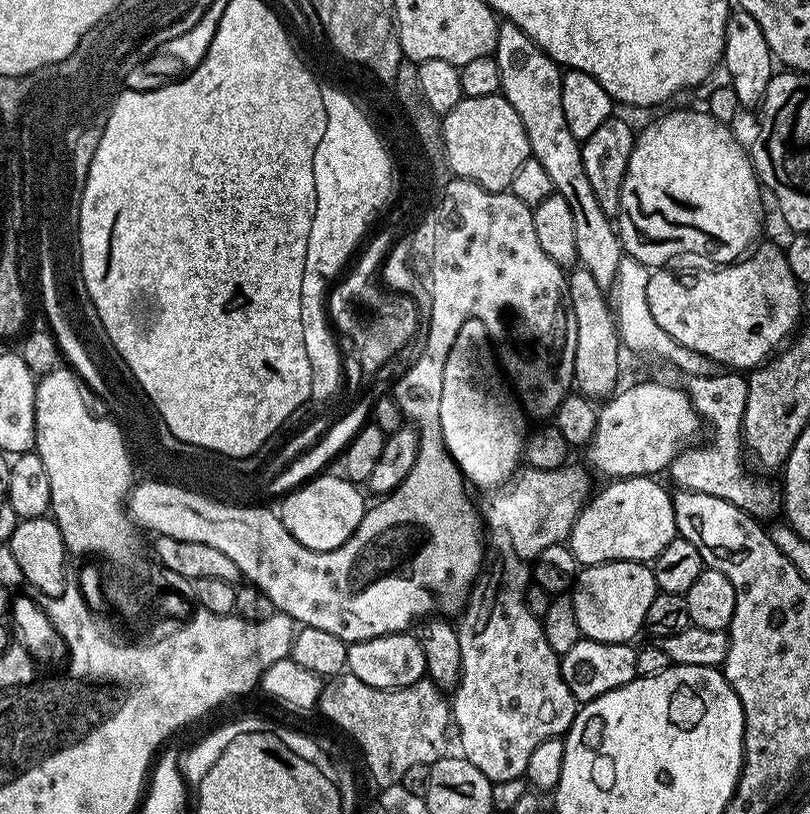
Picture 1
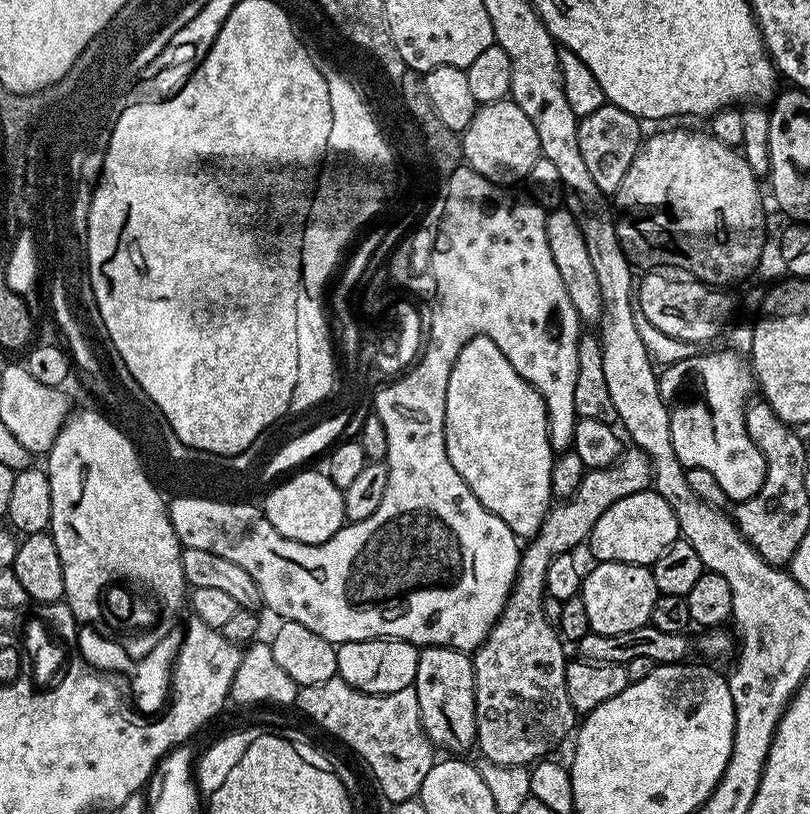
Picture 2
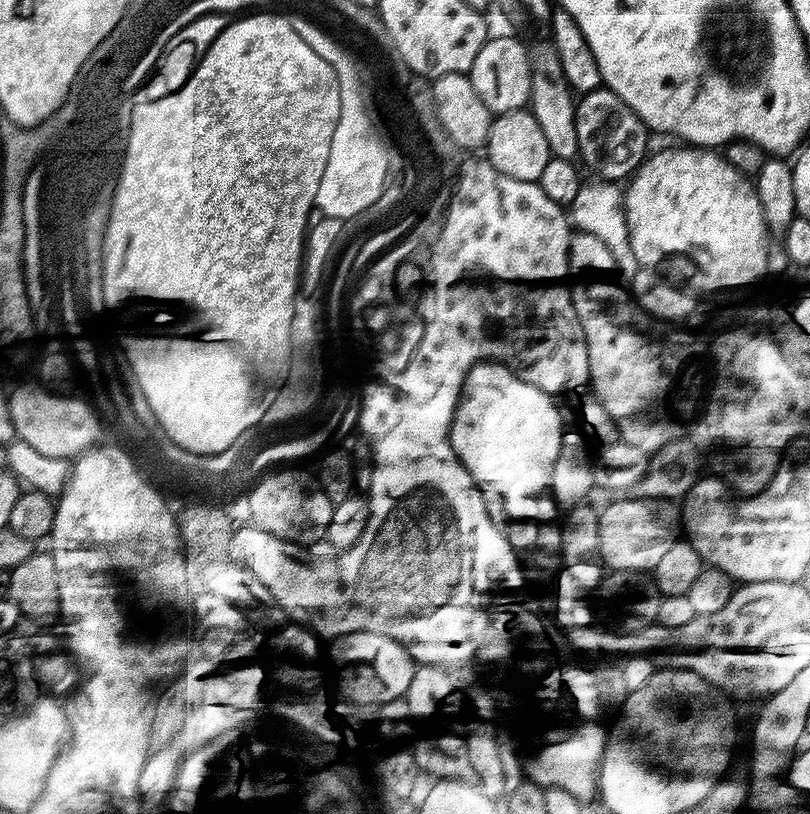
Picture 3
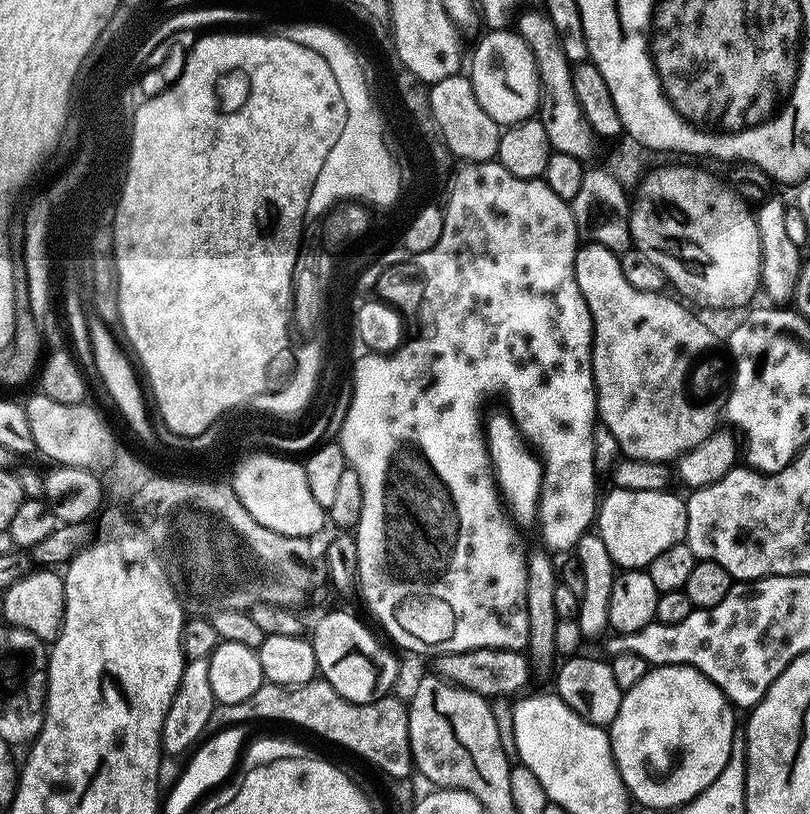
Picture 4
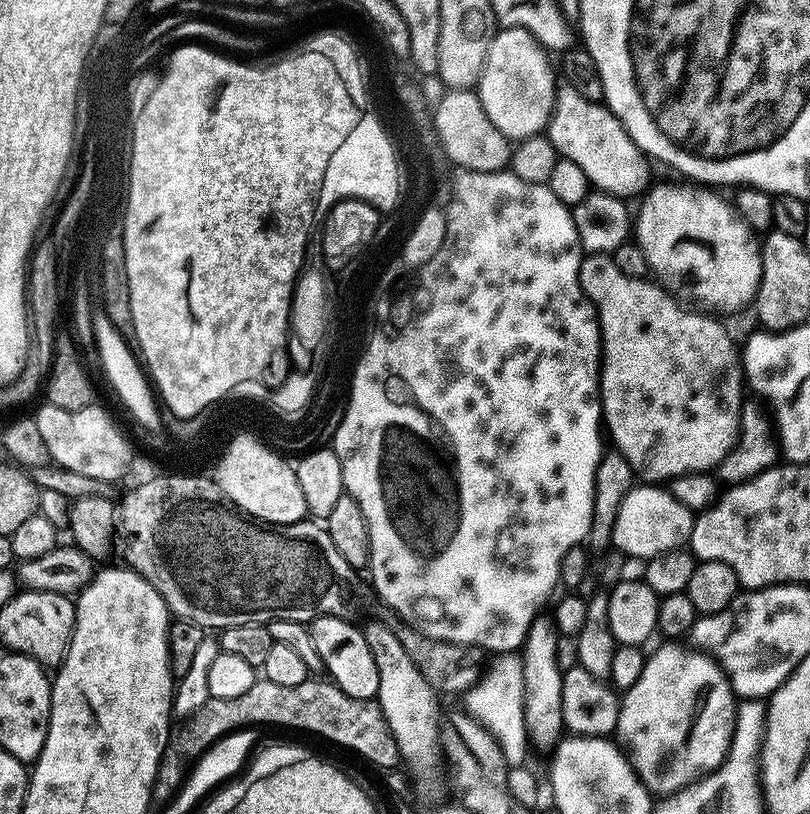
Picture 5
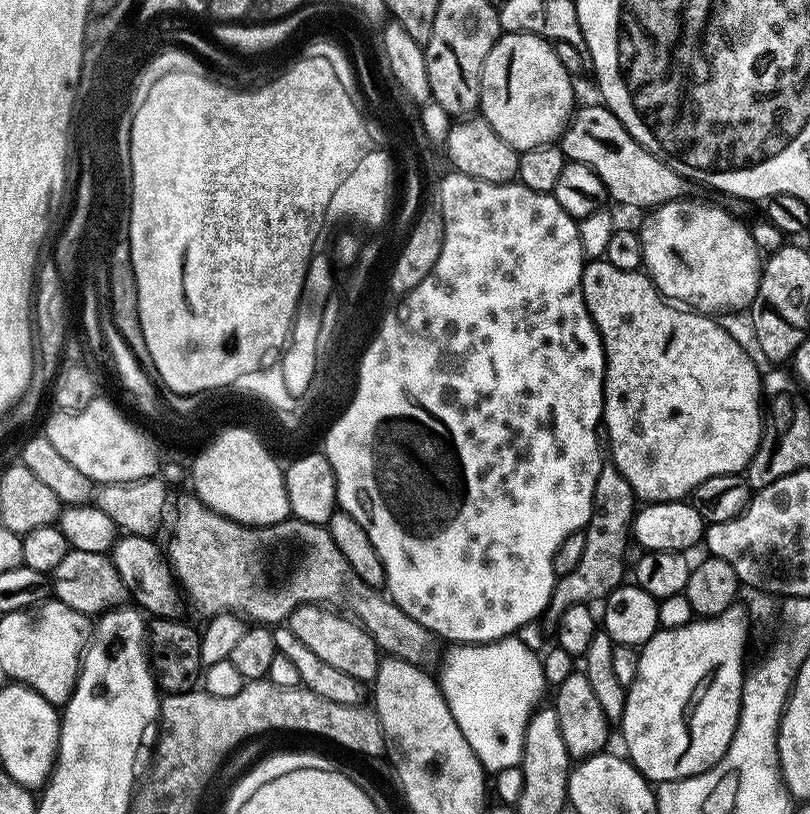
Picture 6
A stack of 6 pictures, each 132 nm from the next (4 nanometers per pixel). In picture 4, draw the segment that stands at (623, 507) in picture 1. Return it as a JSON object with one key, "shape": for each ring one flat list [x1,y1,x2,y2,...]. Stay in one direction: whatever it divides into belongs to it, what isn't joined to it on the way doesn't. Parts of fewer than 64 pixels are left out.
{"shape":[[612,488,609,491,606,500,601,499,598,504,598,534,602,538,602,542,606,542,606,550,610,550,610,558,615,562,617,569,627,570,630,568,647,569,650,562,654,562,654,558,658,558,658,554,662,554,662,550,670,550,670,546,681,543,688,534,688,506,685,497,682,495,675,496,672,490,659,492,658,490,622,490,621,488]]}

